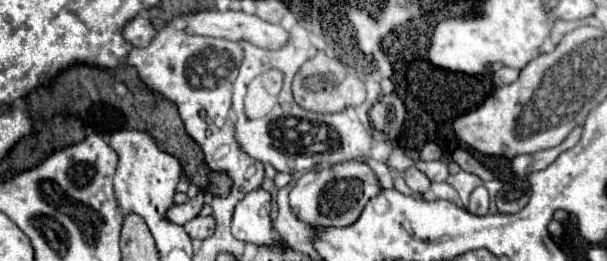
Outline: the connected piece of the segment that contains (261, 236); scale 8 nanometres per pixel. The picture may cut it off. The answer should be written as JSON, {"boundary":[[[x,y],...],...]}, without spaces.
{"boundary":[[[263,187],[249,191],[235,207],[231,231],[237,239],[253,245],[283,245],[287,243],[275,235],[271,219],[271,193]]]}

